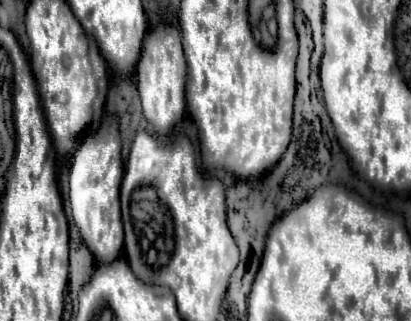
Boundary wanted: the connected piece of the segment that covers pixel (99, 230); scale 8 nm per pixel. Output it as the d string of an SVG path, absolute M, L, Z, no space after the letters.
M104 117L100 129L82 139L74 153L70 167L70 199L72 217L84 243L98 263L112 263L120 257L124 245L124 229L120 219L120 183L122 183L122 159L120 159L120 135L118 121Z

